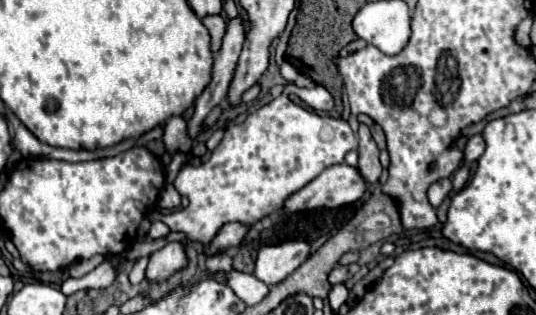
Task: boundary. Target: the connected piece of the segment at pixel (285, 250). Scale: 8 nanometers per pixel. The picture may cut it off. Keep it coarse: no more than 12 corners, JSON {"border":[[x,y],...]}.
{"border":[[310,241],[258,251],[254,275],[276,285],[310,257]]}

